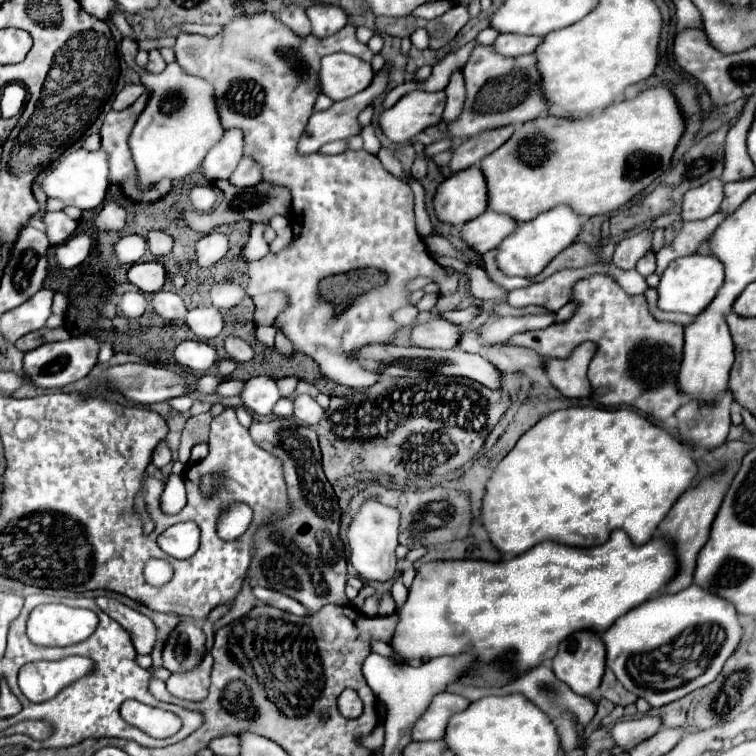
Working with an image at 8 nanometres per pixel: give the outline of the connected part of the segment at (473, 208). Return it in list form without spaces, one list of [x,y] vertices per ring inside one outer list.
[[[480,166],[466,168],[446,178],[434,198],[440,220],[460,226],[488,210],[488,188]]]

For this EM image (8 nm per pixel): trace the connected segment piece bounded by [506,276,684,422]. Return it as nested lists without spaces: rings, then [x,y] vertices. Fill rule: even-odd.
[[[608,276],[580,280],[574,286],[574,300],[580,302],[580,308],[570,320],[542,330],[516,334],[506,344],[532,348],[544,358],[566,360],[582,342],[594,342],[598,348],[588,366],[588,380],[596,402],[608,408],[636,408],[662,422],[674,416],[684,402],[684,394],[676,388],[676,372],[682,362],[684,328],[654,320],[642,294],[628,296],[616,282],[608,280]]]

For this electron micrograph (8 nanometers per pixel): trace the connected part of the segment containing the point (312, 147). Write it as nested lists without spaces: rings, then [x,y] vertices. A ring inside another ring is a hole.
[[[384,64],[384,66],[374,74],[374,80],[372,80],[372,84],[370,84],[366,90],[362,90],[360,94],[356,94],[356,96],[352,96],[352,98],[344,98],[344,100],[340,100],[340,102],[334,102],[334,104],[332,104],[328,110],[324,110],[324,112],[314,112],[312,118],[310,118],[310,122],[308,122],[308,128],[306,128],[304,136],[300,138],[300,144],[298,144],[300,154],[312,154],[312,152],[318,152],[318,150],[320,150],[324,144],[328,144],[328,142],[358,136],[358,134],[362,132],[362,126],[360,126],[360,122],[358,122],[358,114],[360,114],[364,108],[368,108],[370,102],[386,90],[388,80],[390,80],[390,66]]]

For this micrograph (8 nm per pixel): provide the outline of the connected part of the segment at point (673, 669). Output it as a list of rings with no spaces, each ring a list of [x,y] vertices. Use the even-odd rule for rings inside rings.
[[[692,584],[676,594],[654,596],[644,604],[628,610],[612,624],[610,630],[600,636],[600,640],[606,646],[606,666],[614,672],[618,682],[630,692],[636,692],[636,696],[650,702],[650,706],[658,708],[710,684],[722,672],[724,662],[740,644],[742,626],[738,622],[736,608],[728,600]]]

